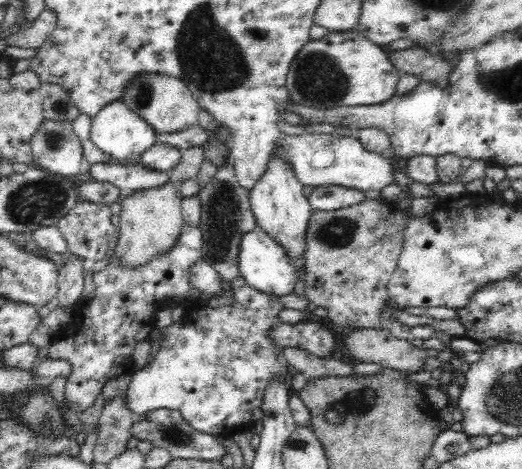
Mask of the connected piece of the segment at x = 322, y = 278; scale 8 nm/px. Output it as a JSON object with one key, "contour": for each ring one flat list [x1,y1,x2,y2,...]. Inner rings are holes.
{"contour":[[367,194,364,200,352,207,336,211,313,211,306,232,305,270,306,298,318,308,328,311,330,321,346,327,386,328,389,333,400,341,411,340,411,328,391,321,389,315,382,315,389,303,386,283,392,277,404,241,407,223,415,217,410,205,403,207,398,201,388,201,377,194]]}

